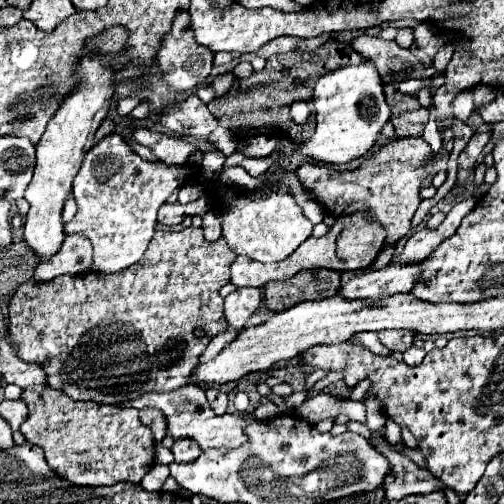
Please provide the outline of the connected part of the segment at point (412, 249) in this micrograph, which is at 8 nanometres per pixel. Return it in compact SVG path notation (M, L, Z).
M474 198L460 200L458 204L454 204L450 214L438 228L422 228L416 234L412 234L408 238L402 254L398 254L394 258L394 264L414 264L418 260L424 260L440 242L444 242L446 238L450 238L456 232L462 218L468 216L474 210L474 206L476 206Z

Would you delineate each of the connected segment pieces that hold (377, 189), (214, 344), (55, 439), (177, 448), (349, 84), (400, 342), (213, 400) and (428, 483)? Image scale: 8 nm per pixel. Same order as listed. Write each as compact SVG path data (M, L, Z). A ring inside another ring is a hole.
M404 138L382 146L372 158L366 158L358 170L336 172L326 166L304 164L296 170L296 176L314 196L318 196L326 214L338 218L368 210L374 220L378 216L378 222L386 226L386 244L394 244L408 234L410 220L422 202L418 192L422 188L424 174L432 168L434 160L430 158L430 146L422 138Z
M228 326L227 331L212 338L204 352L199 357L199 364L204 364L217 356L217 354L230 342L232 342L242 330L236 330Z
M32 386L22 392L22 400L28 404L28 418L22 424L20 432L24 438L40 446L46 454L46 462L58 476L78 486L112 486L118 482L140 484L140 480L154 466L154 440L152 432L144 428L138 420L138 410L134 408L116 408L96 402L76 402L64 392L52 390L50 386Z
M178 440L178 442L174 442L172 452L174 452L174 458L176 458L178 464L190 464L202 454L200 446L194 440Z
M370 60L360 66L338 68L318 78L312 102L316 108L316 130L296 152L324 164L346 164L368 154L390 120L390 106L382 92L382 80Z
M384 330L378 332L378 338L384 346L388 346L392 352L406 352L414 342L416 332L404 332L404 330Z
M211 388L206 390L205 394L208 402L210 402L210 406L212 406L212 410L214 410L217 415L221 416L226 413L229 402L226 392Z
M386 426L372 432L370 444L390 462L390 472L384 478L386 500L400 500L410 494L426 494L434 490L442 490L440 478L432 476L432 472L418 468L412 460L402 456L392 444L384 438Z

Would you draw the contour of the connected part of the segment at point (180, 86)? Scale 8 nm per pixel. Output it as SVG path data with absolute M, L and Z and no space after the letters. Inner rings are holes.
M178 12L174 18L174 24L172 24L172 30L166 34L166 38L160 46L158 58L156 58L156 66L160 68L164 82L170 88L174 88L176 92L190 92L192 88L196 88L210 76L212 66L214 66L212 60L214 60L214 54L208 48L200 46L194 38L194 30L190 26L190 14Z

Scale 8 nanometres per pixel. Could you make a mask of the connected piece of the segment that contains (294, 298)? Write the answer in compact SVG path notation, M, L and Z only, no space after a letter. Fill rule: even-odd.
M302 270L282 282L268 282L264 286L264 304L272 312L288 310L306 300L324 300L336 296L340 290L340 272L336 270Z

